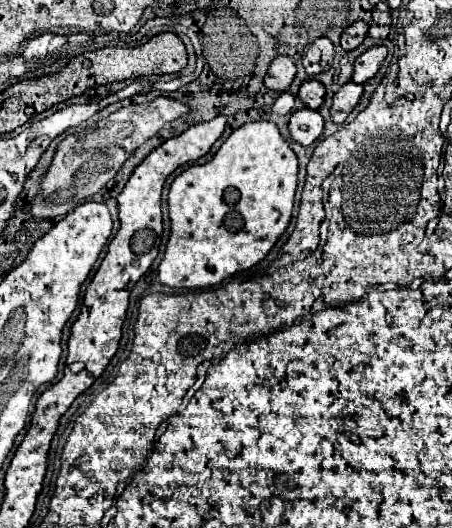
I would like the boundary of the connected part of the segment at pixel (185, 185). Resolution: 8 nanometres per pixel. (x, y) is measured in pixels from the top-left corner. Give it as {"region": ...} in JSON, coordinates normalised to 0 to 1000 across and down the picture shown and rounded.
{"region":[[[562,229],[527,241],[491,271],[456,313],[425,313],[398,328],[372,369],[381,441],[350,506],[350,528],[381,547],[451,547],[491,536],[500,525],[575,498],[646,411],[646,384],[659,350],[659,297],[602,229]]]}

